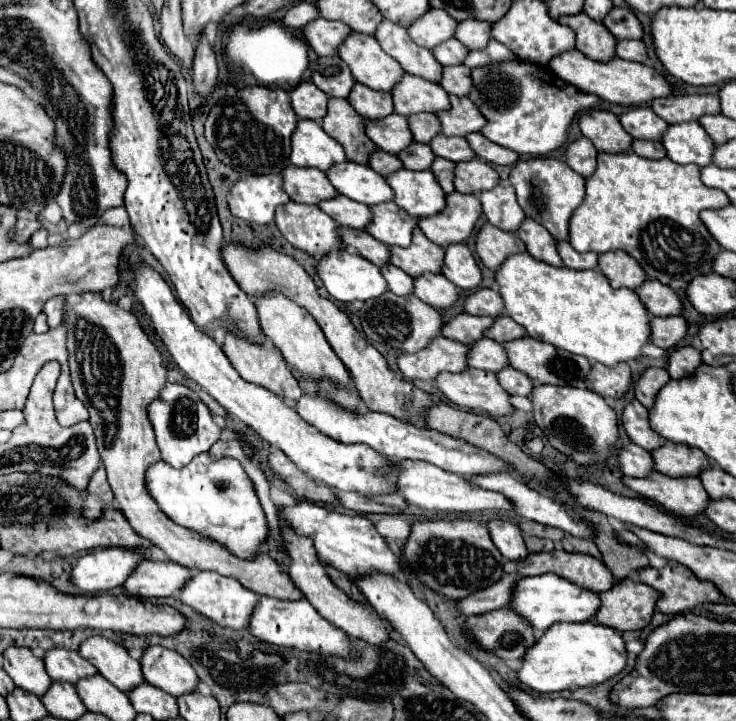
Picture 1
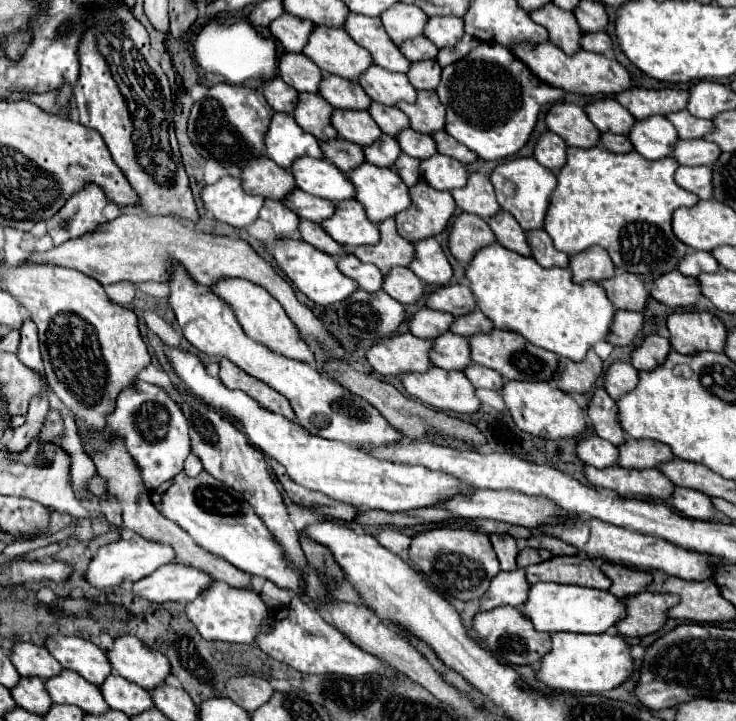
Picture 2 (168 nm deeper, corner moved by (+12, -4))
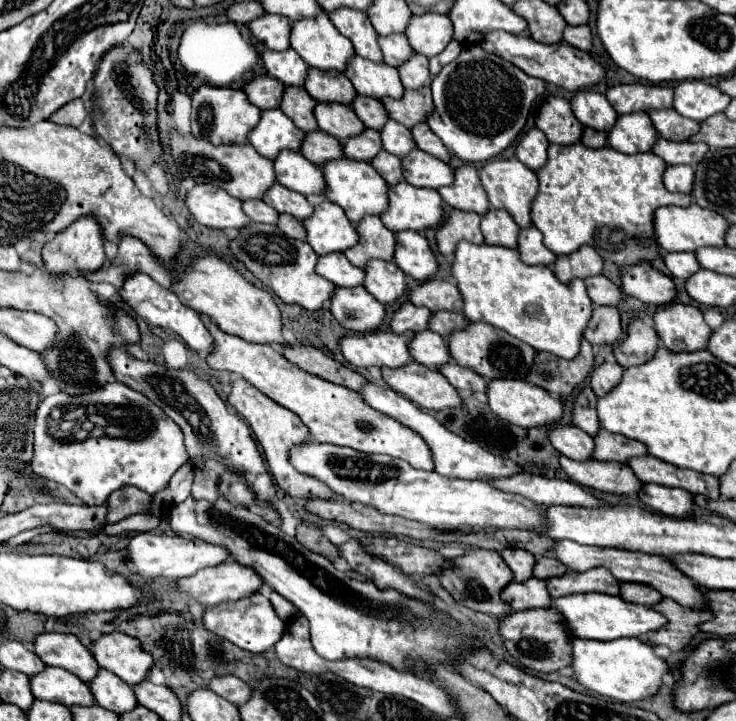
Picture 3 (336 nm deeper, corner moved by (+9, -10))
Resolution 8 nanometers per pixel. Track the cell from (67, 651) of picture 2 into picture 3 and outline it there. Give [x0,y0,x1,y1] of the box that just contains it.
[35,634,99,682]

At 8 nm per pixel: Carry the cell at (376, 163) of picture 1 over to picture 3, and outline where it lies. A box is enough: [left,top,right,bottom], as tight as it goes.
[299,130,343,166]

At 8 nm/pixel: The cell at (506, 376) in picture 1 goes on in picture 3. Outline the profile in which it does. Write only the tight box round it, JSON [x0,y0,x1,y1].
[437,360,487,392]

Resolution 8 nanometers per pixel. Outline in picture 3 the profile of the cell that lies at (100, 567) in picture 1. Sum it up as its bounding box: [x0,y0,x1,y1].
[129,532,229,580]

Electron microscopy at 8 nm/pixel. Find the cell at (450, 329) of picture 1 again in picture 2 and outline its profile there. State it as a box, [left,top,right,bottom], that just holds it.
[410,308,456,340]

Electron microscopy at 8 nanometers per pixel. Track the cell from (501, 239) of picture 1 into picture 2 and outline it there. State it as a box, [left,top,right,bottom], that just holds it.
[448,212,496,264]

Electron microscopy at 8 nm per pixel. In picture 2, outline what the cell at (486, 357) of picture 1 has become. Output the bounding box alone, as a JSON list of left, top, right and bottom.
[430,332,472,370]

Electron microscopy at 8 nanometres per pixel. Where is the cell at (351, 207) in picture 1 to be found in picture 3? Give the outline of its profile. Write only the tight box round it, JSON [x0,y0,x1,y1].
[263,184,313,220]

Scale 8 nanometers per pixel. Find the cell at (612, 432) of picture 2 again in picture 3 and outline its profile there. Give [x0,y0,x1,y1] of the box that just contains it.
[573,386,599,436]

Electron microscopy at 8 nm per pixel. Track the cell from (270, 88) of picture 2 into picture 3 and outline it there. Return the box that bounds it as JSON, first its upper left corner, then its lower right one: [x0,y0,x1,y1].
[243,76,283,110]

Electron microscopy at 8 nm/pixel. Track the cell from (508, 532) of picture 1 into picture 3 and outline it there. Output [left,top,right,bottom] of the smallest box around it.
[501,548,535,582]

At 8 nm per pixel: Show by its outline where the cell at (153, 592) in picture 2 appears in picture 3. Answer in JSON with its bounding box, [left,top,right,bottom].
[179,560,263,606]

